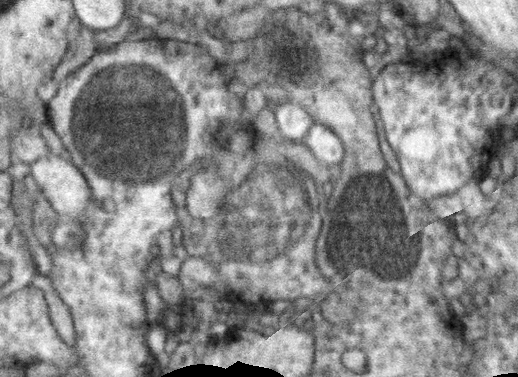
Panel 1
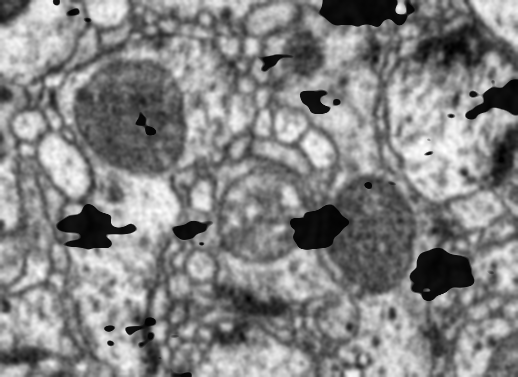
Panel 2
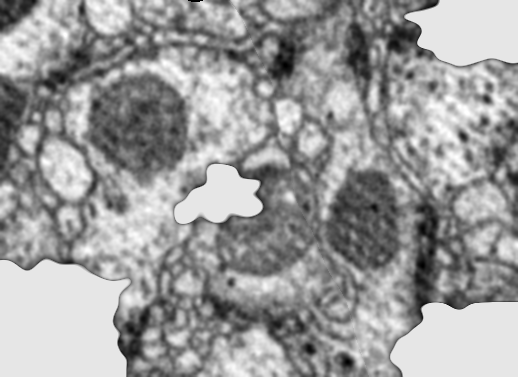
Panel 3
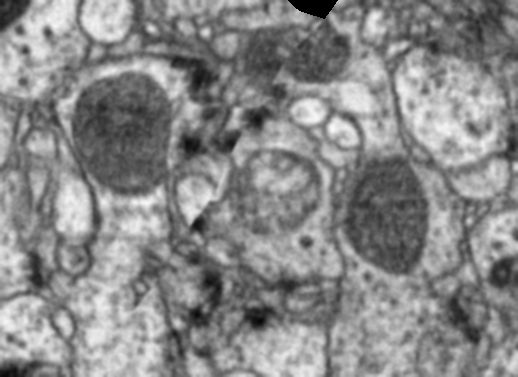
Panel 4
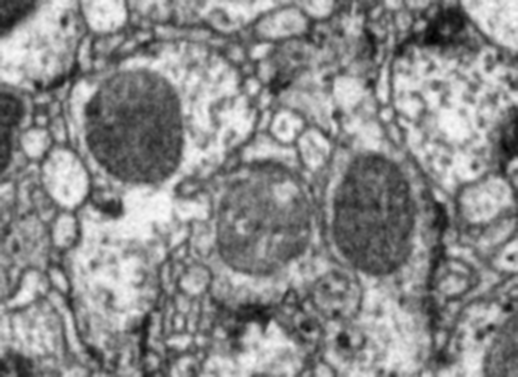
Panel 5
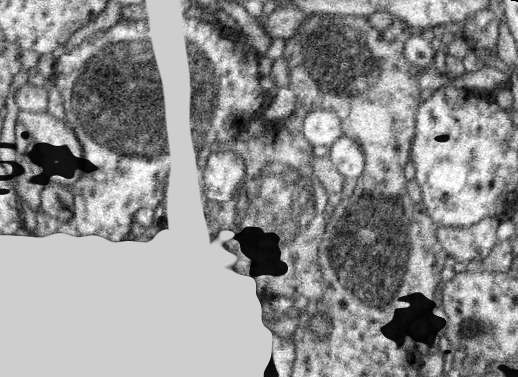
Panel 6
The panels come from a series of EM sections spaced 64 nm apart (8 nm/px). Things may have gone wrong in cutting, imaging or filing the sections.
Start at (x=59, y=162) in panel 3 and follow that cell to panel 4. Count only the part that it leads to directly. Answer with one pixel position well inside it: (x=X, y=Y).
(x=75, y=215)

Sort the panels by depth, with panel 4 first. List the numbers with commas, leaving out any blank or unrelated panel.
4, 6, 1, 2, 5, 3

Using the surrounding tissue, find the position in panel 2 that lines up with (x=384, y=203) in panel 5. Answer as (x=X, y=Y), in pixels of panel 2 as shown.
(x=380, y=218)

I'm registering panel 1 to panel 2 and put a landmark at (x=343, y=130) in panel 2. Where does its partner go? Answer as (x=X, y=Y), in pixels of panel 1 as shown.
(x=343, y=126)

